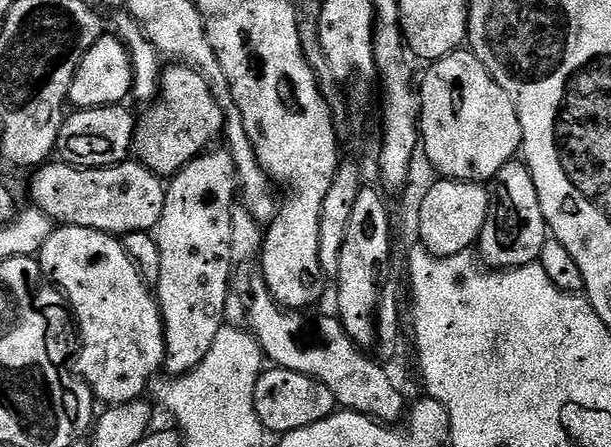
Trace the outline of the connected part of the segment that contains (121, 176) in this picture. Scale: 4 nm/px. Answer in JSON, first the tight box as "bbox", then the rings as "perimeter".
{"bbox":[29,160,166,236],"perimeter":[[[60,160],[50,161],[44,166],[36,167],[33,183],[29,186],[29,194],[33,197],[32,205],[41,210],[54,223],[79,228],[95,228],[104,234],[124,236],[140,230],[152,232],[159,224],[159,216],[163,216],[166,183],[162,175],[148,170],[142,162],[126,160],[117,166],[71,166]]]}

